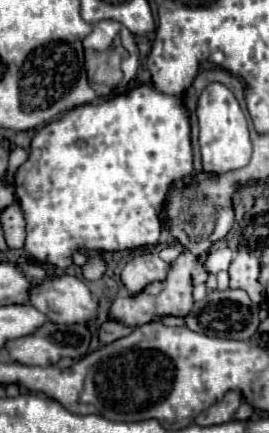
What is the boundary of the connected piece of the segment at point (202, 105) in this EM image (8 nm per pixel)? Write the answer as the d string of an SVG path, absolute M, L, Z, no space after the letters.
M211 83L201 93L197 103L197 119L201 125L199 145L201 145L201 159L203 169L209 173L227 173L233 169L241 169L251 159L251 139L245 113L235 99L235 95L221 83Z

